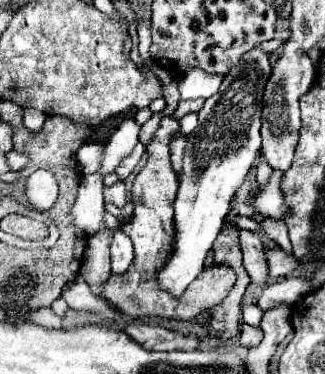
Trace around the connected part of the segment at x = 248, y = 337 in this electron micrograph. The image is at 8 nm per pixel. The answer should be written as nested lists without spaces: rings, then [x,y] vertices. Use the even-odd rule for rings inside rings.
[[[242,324],[240,326],[240,344],[246,346],[246,348],[254,348],[262,342],[264,334],[260,328],[254,328],[254,326],[248,326],[248,324]]]

